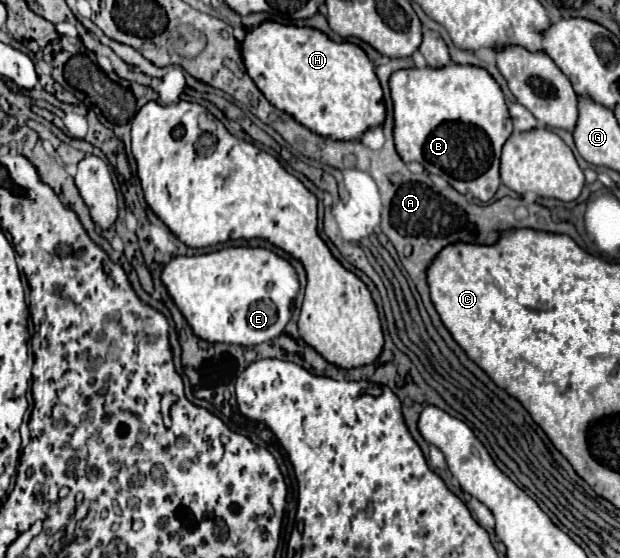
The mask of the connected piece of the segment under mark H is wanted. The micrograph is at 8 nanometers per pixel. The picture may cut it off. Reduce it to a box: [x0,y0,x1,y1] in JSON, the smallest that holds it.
[242,22,386,140]

